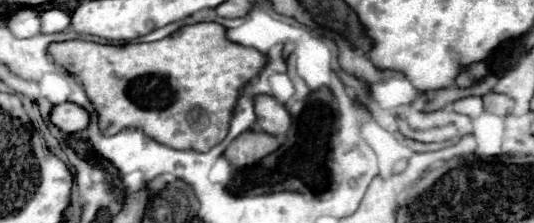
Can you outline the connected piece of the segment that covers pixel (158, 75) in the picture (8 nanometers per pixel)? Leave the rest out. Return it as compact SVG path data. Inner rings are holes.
M219 23L187 25L153 43L51 43L49 53L83 81L105 135L135 127L173 149L193 149L201 153L227 137L231 109L235 109L239 89L263 69L263 53L233 43L227 37L227 29ZM193 109L199 111L199 121L191 117Z

